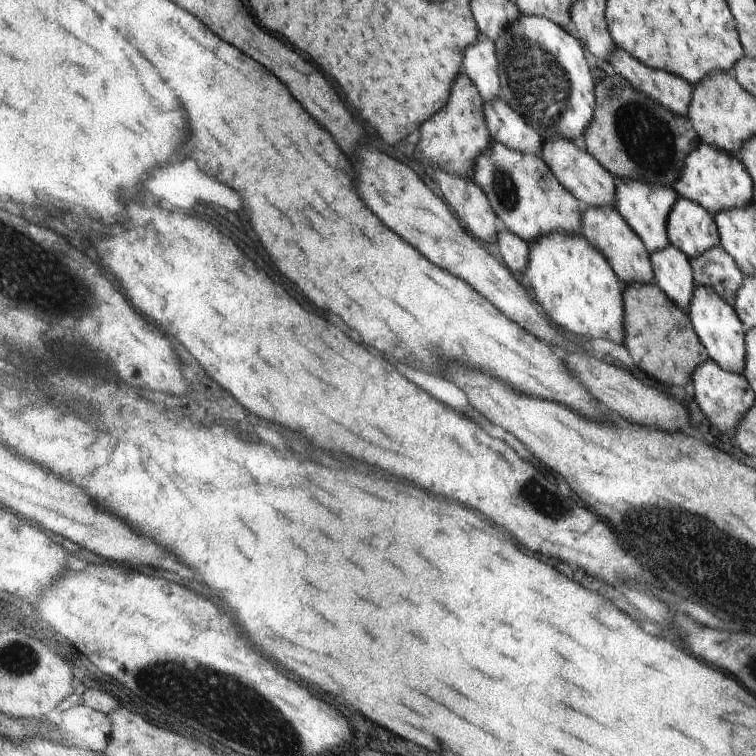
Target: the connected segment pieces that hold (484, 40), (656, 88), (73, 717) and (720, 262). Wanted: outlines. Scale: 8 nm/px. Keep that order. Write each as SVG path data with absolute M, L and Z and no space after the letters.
M479 33L478 41L466 52L468 52L468 58L464 58L464 74L467 74L468 78L475 83L484 104L498 100L502 83L499 81L495 42Z
M616 47L610 58L616 74L631 82L633 89L648 95L674 114L686 117L693 100L694 86L670 72L646 66L629 52Z
M84 704L62 712L61 716L64 722L60 734L66 740L76 742L80 738L92 751L105 754L112 736L111 718L107 714Z
M721 245L699 254L698 257L692 257L691 265L695 270L698 284L711 286L720 298L734 307L736 291L741 287L746 276Z

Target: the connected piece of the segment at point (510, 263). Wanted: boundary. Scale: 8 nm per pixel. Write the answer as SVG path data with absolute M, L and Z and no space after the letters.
M504 228L499 232L494 245L501 261L510 270L520 275L524 273L531 252L530 244L527 241Z

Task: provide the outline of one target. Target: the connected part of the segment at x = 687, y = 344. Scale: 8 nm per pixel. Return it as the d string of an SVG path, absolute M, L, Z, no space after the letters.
M630 283L624 297L626 316L624 319L625 340L633 363L654 374L656 380L665 382L677 393L681 393L695 370L708 362L707 347L696 334L691 317L680 306L672 302L656 283Z

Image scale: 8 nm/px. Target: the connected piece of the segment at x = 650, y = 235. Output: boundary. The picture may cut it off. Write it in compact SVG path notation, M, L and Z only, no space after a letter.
M616 180L616 203L614 206L631 225L631 229L648 247L648 250L658 252L670 244L667 235L668 218L671 210L679 200L679 194L671 186L653 185L639 180Z

